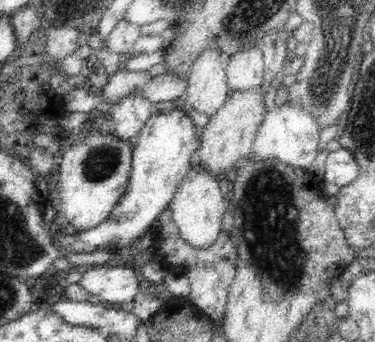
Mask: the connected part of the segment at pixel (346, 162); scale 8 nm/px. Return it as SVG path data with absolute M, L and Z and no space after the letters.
M341 147L328 153L323 176L327 183L343 188L351 184L358 174L359 165L350 150Z

